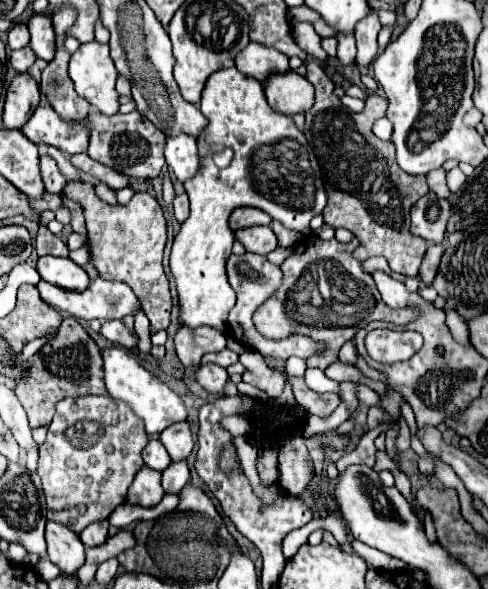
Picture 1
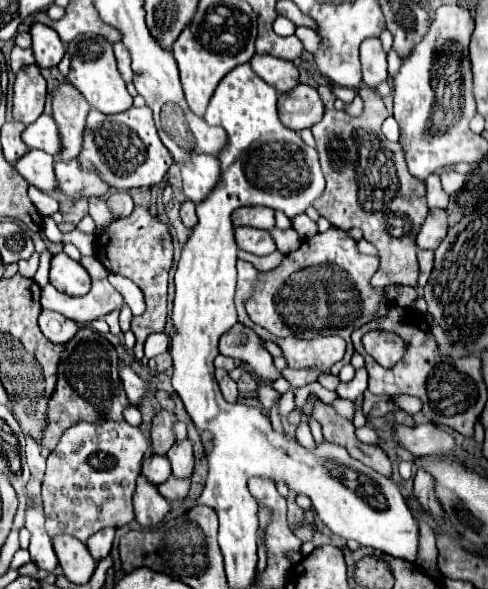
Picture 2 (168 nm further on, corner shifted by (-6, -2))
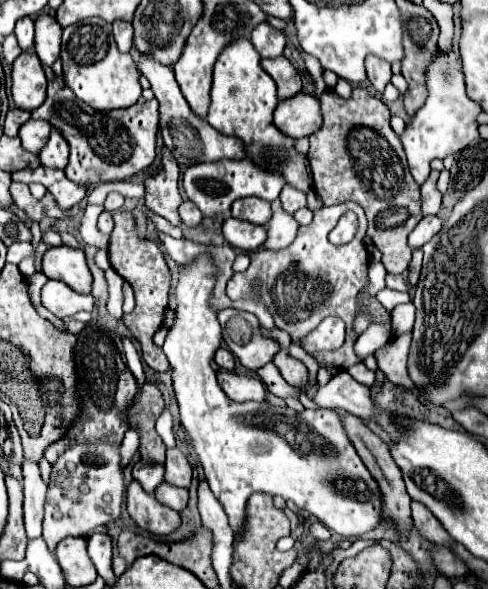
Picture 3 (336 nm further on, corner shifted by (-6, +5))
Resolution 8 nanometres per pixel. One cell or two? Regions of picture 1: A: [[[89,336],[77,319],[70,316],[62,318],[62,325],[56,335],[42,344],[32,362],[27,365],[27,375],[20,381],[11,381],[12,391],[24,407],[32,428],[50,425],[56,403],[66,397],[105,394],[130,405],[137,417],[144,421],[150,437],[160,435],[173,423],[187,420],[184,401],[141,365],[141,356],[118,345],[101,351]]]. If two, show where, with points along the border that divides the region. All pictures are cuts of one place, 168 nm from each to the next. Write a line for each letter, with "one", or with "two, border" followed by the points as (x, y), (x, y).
A: two, border (101, 351), (101, 367), (103, 369), (106, 393)

